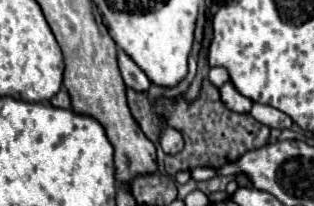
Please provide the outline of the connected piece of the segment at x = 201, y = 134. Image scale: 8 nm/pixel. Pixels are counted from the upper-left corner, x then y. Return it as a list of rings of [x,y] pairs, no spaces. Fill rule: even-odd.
[[[203,80],[201,92],[193,102],[187,102],[185,96],[177,96],[177,98],[159,96],[151,102],[147,92],[135,92],[131,88],[127,88],[127,100],[133,118],[137,120],[141,130],[149,136],[149,140],[159,140],[163,132],[161,120],[165,120],[167,126],[181,132],[185,140],[185,148],[181,150],[181,160],[177,158],[175,164],[169,166],[169,172],[177,172],[179,168],[193,170],[197,166],[207,166],[217,170],[229,162],[239,160],[247,150],[265,146],[269,140],[269,128],[263,126],[261,122],[255,122],[251,114],[235,114],[233,110],[227,110],[227,106],[223,106],[219,98],[219,90],[209,80]]]

